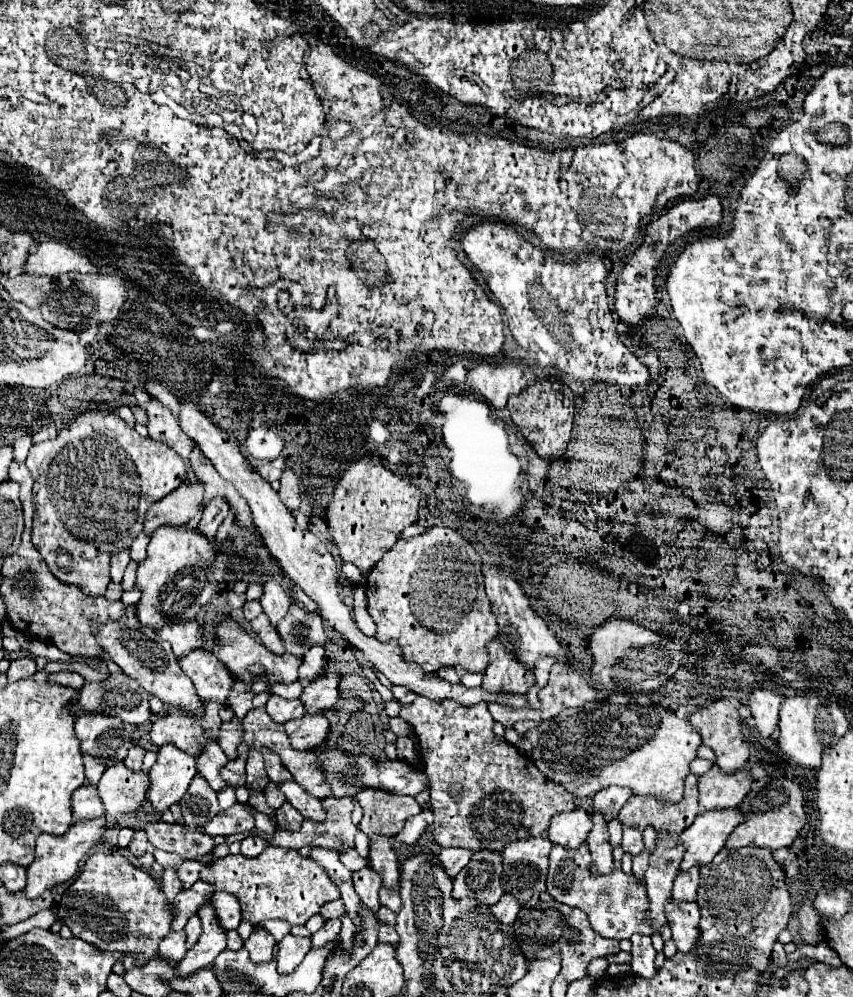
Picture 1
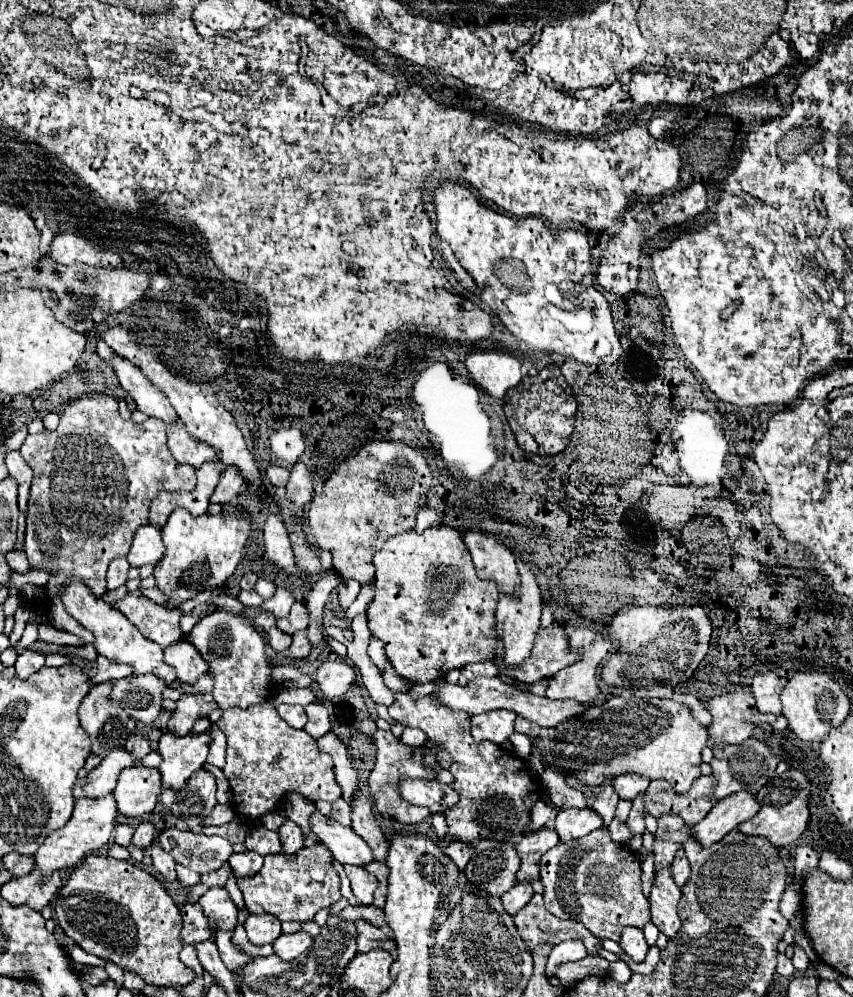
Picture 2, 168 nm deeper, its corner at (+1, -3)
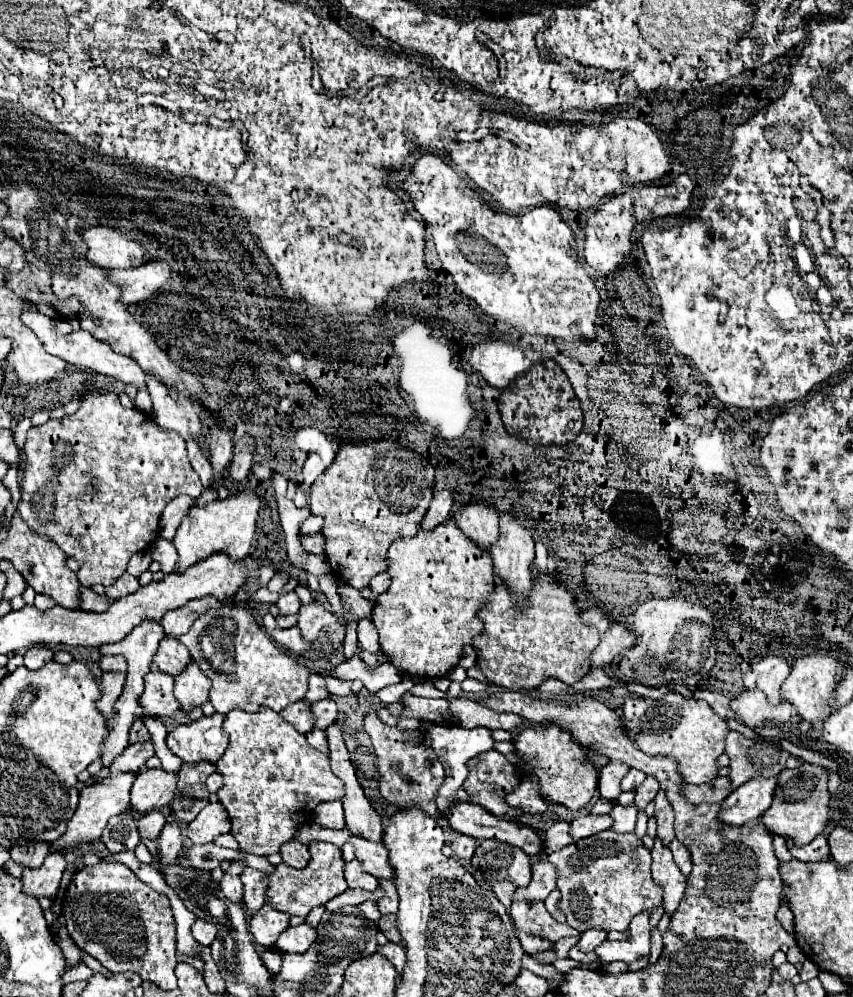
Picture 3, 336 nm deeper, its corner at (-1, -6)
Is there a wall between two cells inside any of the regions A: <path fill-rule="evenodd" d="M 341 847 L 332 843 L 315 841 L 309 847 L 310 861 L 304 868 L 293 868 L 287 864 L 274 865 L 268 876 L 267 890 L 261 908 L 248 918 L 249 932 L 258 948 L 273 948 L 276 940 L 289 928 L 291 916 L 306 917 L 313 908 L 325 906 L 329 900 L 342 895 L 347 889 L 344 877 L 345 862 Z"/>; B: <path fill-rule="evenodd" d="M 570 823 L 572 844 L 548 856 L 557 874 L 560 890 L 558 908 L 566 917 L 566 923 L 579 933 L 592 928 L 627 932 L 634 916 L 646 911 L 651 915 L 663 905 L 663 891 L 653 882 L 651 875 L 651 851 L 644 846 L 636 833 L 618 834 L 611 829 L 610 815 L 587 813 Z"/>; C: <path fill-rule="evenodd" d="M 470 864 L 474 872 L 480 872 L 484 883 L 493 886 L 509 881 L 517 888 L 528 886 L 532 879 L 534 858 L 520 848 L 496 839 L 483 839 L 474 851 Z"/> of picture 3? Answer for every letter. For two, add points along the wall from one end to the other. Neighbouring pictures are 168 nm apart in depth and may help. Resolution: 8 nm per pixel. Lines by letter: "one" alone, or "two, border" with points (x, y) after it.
A: two, border (264, 902), (279, 911), (286, 912), (290, 916)
B: two, border (610, 829), (604, 829), (573, 841)
C: one

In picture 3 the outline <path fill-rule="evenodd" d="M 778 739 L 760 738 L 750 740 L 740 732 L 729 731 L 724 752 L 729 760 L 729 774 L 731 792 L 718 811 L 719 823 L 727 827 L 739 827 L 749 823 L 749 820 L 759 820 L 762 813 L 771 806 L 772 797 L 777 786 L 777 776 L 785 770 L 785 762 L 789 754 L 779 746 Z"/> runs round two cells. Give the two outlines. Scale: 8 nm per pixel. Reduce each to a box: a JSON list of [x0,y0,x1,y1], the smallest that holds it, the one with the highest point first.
[[724,731,789,791],[718,778,777,827]]

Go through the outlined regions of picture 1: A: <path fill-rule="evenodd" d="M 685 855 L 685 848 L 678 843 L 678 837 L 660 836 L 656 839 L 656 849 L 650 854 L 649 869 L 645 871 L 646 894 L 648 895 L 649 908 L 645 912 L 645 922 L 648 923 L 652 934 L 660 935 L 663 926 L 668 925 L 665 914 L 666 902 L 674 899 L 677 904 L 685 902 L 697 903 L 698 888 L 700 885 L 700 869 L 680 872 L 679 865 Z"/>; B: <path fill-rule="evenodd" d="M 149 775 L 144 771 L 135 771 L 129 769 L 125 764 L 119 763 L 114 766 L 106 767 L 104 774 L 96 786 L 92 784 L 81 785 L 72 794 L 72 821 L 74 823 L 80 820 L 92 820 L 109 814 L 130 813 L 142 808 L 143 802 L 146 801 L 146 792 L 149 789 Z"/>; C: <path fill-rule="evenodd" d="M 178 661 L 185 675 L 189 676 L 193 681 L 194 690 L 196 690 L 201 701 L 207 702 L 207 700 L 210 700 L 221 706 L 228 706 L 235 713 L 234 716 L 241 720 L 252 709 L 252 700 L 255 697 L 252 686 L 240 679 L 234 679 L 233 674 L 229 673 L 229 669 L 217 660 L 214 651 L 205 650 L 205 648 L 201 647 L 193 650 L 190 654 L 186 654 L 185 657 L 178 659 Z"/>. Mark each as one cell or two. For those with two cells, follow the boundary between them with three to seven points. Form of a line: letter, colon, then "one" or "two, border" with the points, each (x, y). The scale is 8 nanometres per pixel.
A: two, border (679, 871), (673, 879), (672, 898)
B: two, border (96, 786), (98, 798), (106, 813)
C: two, border (235, 679), (232, 683), (232, 689), (228, 694), (228, 705)

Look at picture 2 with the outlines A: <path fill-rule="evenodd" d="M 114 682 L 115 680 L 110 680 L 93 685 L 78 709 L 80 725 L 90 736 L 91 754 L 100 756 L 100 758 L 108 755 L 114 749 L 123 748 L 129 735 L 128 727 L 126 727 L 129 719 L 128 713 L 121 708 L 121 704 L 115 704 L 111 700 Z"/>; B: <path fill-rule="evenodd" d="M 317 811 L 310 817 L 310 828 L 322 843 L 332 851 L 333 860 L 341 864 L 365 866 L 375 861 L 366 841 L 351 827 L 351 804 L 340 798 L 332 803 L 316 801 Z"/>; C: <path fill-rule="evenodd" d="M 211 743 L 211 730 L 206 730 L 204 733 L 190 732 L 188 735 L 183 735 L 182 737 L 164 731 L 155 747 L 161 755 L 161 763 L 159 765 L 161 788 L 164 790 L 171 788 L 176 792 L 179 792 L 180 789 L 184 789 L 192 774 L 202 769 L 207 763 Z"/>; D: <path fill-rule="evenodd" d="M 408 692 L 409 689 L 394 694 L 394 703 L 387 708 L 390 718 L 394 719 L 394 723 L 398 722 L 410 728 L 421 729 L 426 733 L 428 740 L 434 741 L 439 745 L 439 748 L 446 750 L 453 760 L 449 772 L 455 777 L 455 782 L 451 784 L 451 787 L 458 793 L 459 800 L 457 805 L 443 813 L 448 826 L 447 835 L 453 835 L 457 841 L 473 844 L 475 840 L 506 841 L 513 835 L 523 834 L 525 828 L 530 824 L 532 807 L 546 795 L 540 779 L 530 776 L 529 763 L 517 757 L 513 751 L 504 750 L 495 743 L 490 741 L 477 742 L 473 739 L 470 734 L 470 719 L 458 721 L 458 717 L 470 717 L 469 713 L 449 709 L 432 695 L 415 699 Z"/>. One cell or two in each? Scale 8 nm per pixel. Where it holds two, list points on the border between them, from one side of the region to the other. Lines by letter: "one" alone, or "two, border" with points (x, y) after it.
A: one
B: two, border (317, 810), (343, 826), (350, 826)
C: one
D: one

